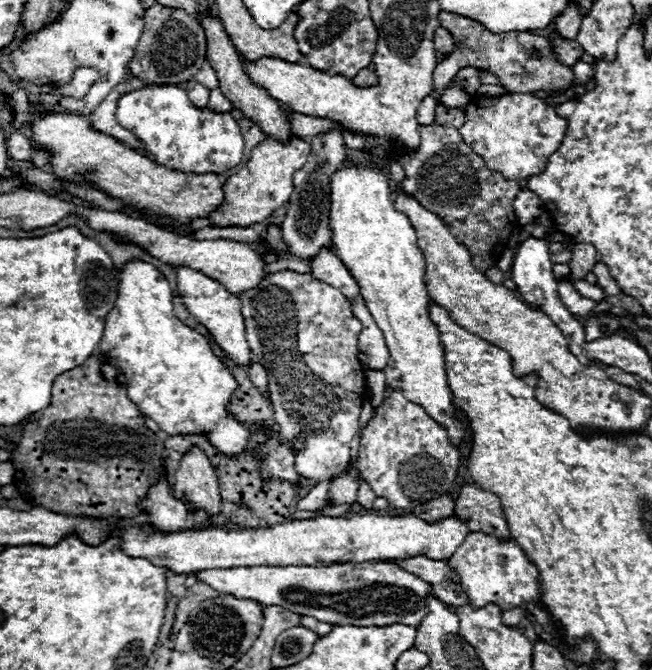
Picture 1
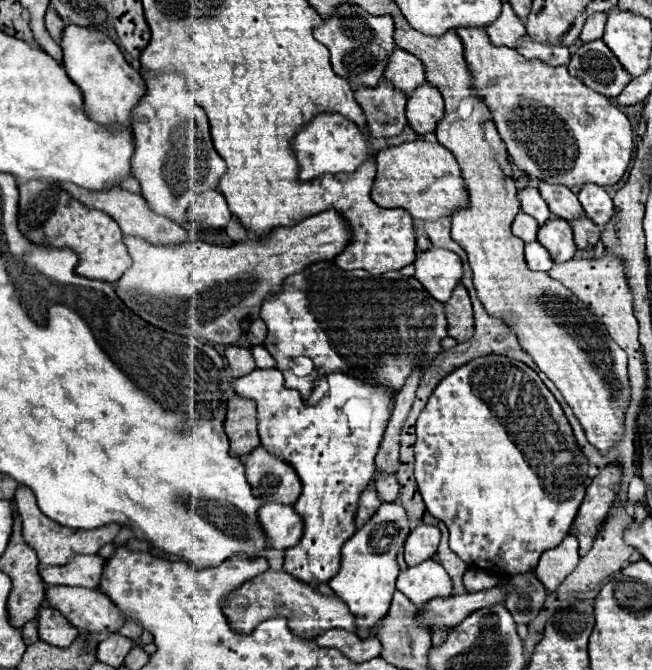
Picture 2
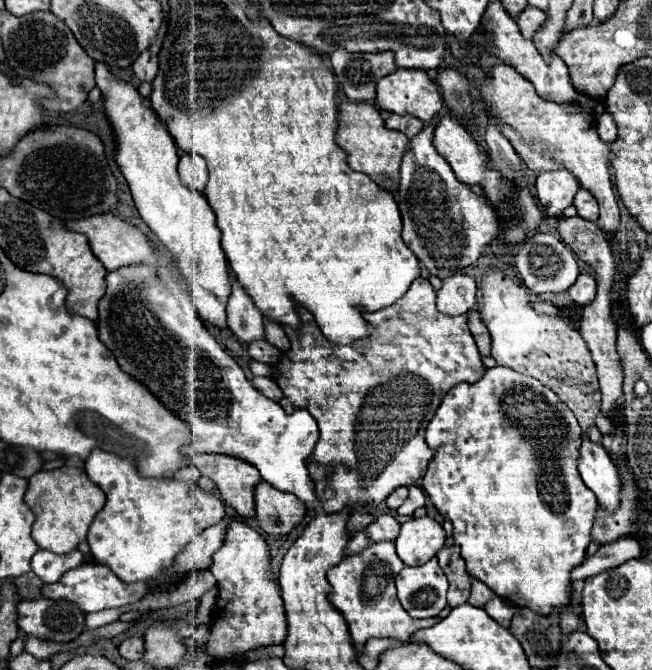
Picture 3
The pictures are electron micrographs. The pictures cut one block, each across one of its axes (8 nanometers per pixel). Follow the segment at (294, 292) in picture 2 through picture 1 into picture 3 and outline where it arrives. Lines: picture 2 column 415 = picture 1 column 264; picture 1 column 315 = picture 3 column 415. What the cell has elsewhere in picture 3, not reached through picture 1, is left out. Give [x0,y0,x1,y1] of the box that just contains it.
[272,278,486,514]

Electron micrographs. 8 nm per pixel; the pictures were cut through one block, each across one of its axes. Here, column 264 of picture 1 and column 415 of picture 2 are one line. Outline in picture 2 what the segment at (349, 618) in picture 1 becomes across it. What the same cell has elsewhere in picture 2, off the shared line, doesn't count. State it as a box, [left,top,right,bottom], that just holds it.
[396,560,452,608]

